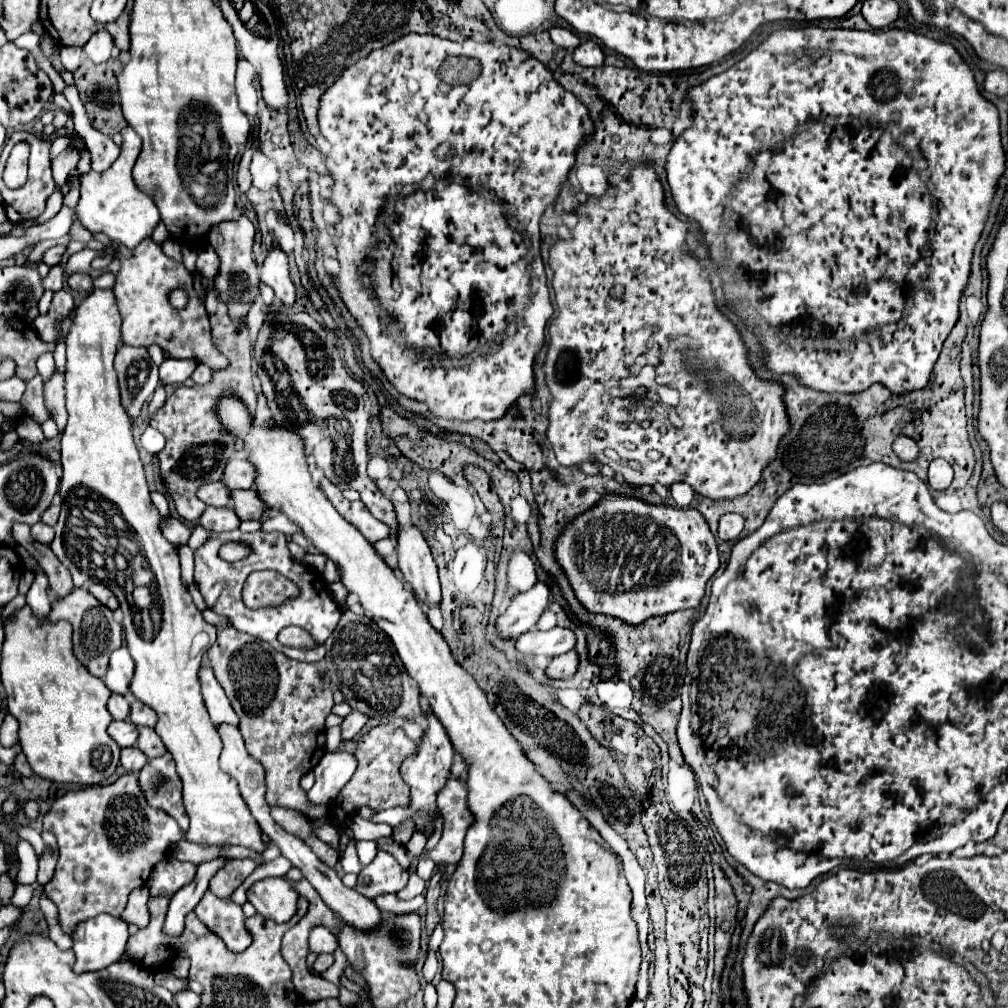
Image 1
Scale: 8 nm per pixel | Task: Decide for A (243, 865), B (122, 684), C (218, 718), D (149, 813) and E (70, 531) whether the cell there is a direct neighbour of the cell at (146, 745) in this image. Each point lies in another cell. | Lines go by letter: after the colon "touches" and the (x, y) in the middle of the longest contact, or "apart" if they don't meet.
A: apart
B: apart
C: apart
D: apart
E: touches (160, 738)

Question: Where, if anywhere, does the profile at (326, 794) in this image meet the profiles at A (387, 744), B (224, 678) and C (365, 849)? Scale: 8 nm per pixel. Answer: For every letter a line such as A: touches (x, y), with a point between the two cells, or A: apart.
A: touches (348, 781)
B: touches (314, 804)
C: apart

